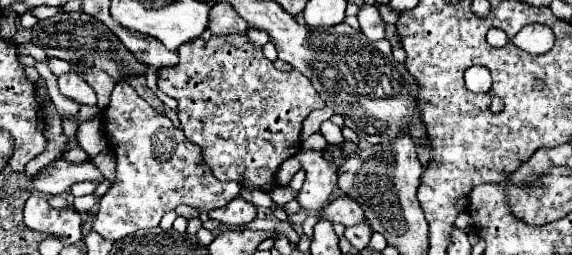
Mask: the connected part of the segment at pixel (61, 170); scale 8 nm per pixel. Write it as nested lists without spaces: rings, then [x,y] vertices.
[[[59,158],[31,178],[31,188],[41,194],[57,196],[69,190],[73,182],[83,182],[83,180],[103,182],[103,174],[89,160],[83,164],[71,164]]]

